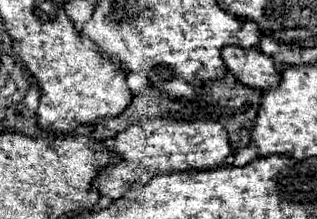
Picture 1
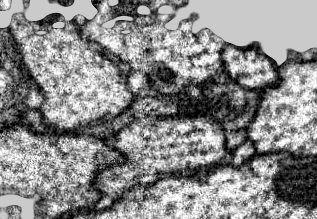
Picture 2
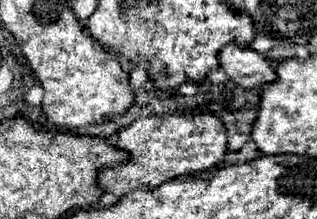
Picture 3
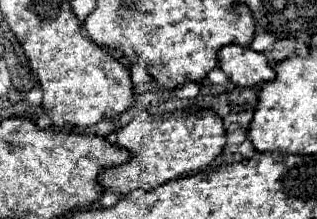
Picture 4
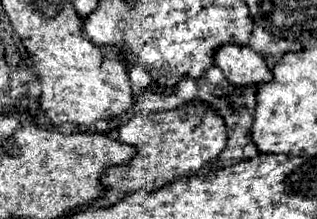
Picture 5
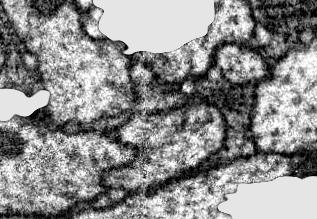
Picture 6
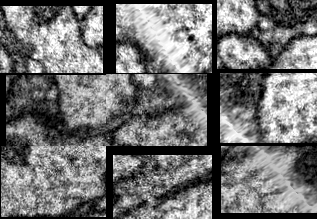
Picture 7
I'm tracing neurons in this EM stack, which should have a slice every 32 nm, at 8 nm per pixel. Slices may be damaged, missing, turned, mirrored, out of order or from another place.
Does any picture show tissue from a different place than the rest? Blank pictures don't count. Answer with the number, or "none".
none

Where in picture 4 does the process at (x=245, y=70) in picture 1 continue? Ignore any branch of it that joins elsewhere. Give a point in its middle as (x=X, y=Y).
(x=247, y=68)

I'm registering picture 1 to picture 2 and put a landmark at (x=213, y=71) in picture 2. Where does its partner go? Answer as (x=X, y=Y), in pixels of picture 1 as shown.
(x=212, y=67)

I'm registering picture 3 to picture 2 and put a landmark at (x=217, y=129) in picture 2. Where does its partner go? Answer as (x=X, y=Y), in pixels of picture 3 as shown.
(x=218, y=129)

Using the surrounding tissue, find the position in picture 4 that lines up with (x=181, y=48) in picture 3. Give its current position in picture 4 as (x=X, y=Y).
(x=180, y=50)

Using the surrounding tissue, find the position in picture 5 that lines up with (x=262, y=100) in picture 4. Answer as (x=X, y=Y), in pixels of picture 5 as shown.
(x=263, y=102)

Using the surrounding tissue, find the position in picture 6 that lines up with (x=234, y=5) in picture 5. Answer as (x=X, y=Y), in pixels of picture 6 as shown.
(x=235, y=6)

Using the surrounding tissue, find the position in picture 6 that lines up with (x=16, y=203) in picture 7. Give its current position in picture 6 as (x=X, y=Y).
(x=11, y=197)

